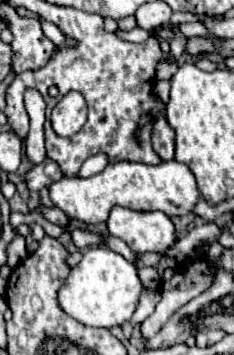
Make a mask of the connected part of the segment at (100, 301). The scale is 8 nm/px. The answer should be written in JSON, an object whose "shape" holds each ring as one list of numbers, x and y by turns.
{"shape":[[93,246,85,250,81,262,71,268,57,298,59,298,59,306,81,324,111,328,131,318,131,314,137,308,141,290,143,286,137,276,137,268,131,262,127,262,121,254,109,248]]}

